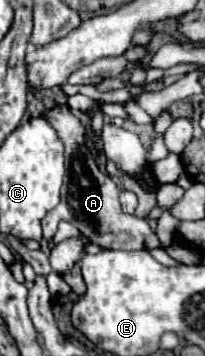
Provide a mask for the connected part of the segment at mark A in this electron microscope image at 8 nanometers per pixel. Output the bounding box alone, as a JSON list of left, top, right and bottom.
[44,105,160,249]

